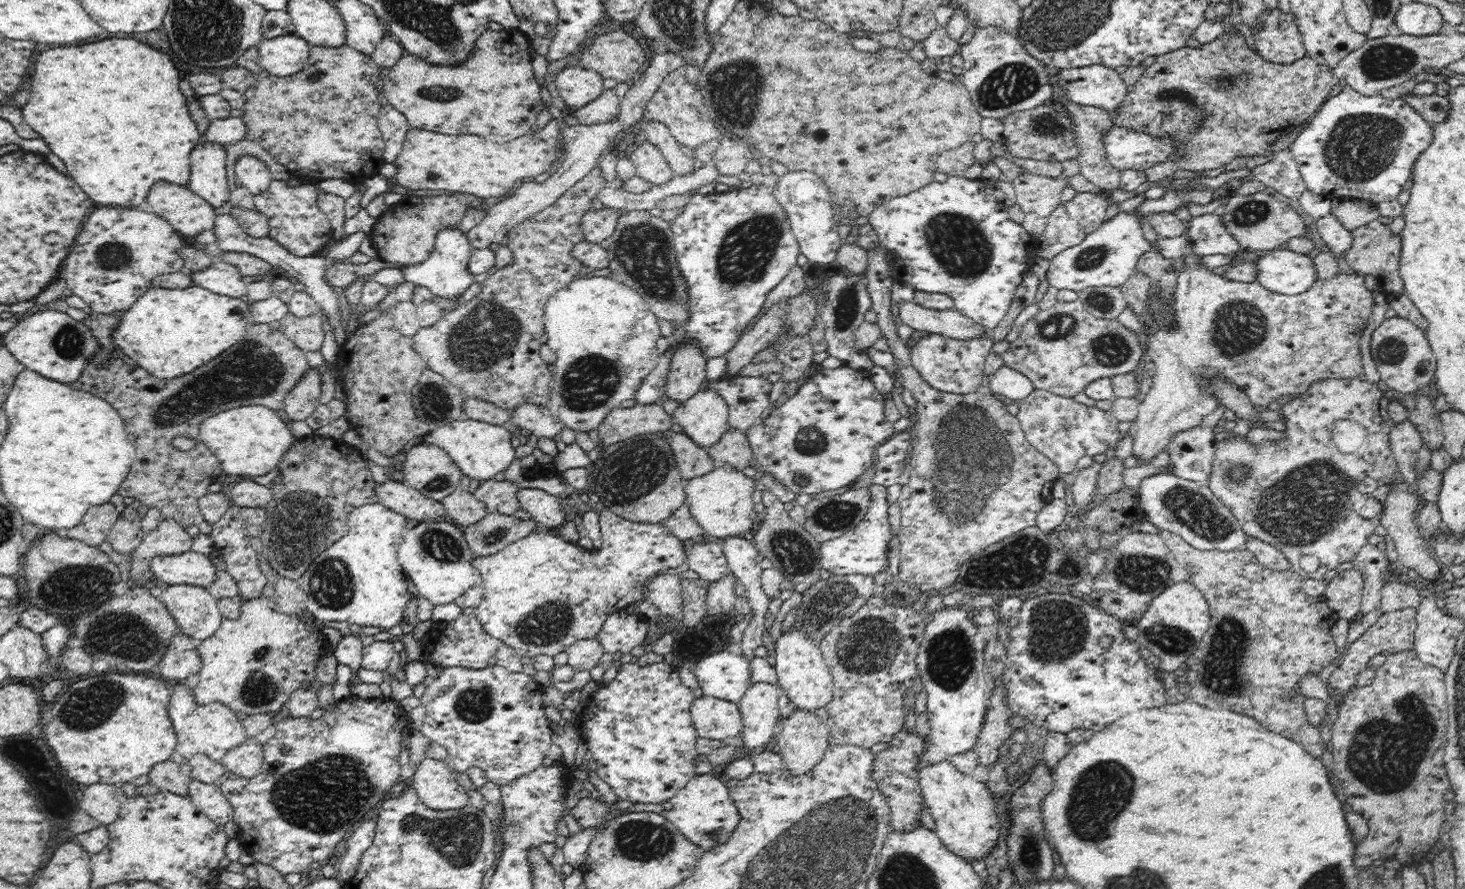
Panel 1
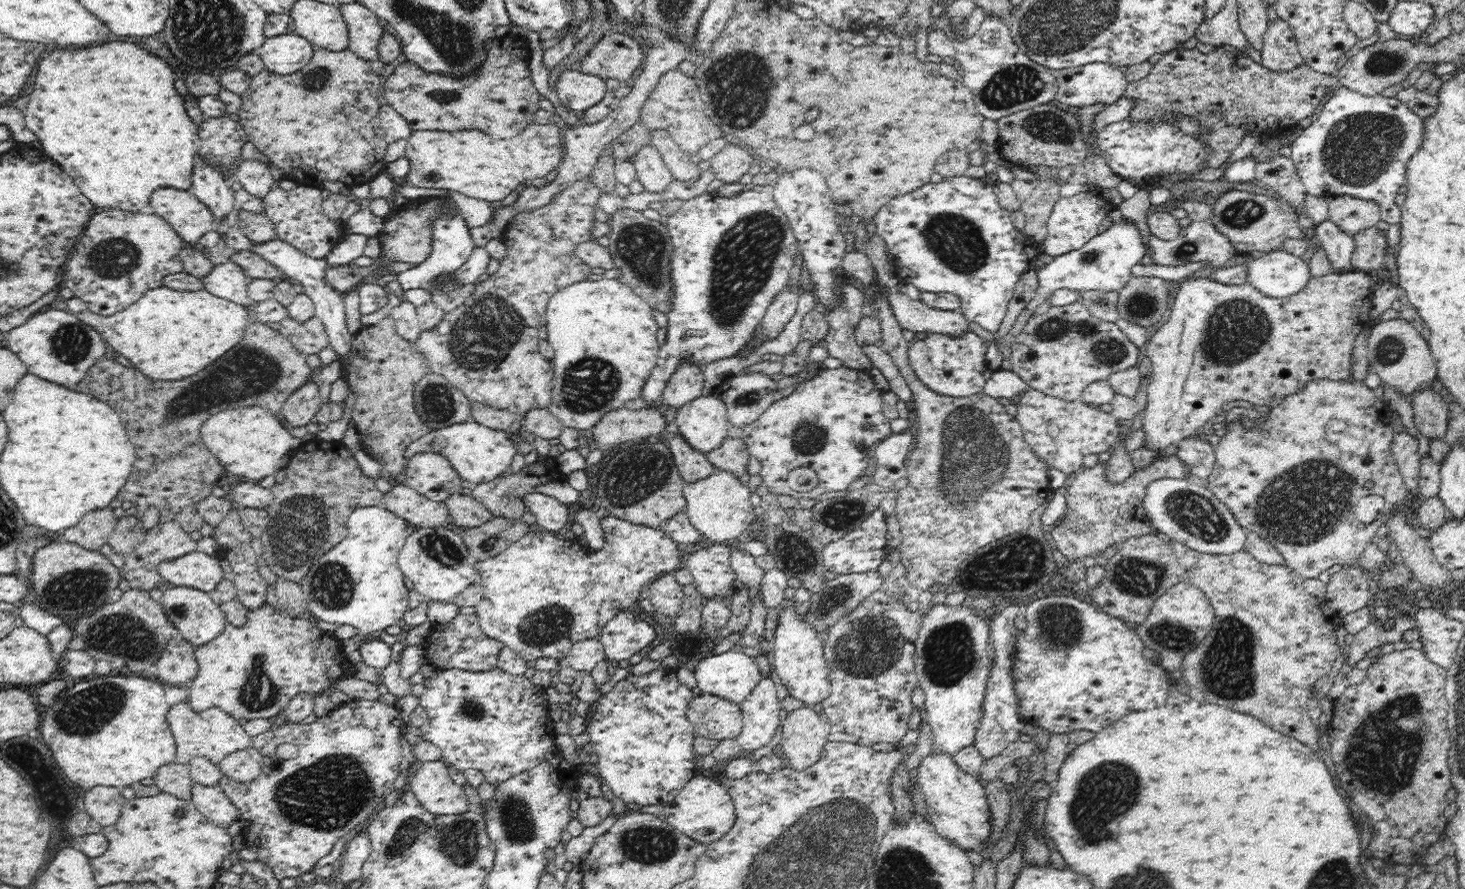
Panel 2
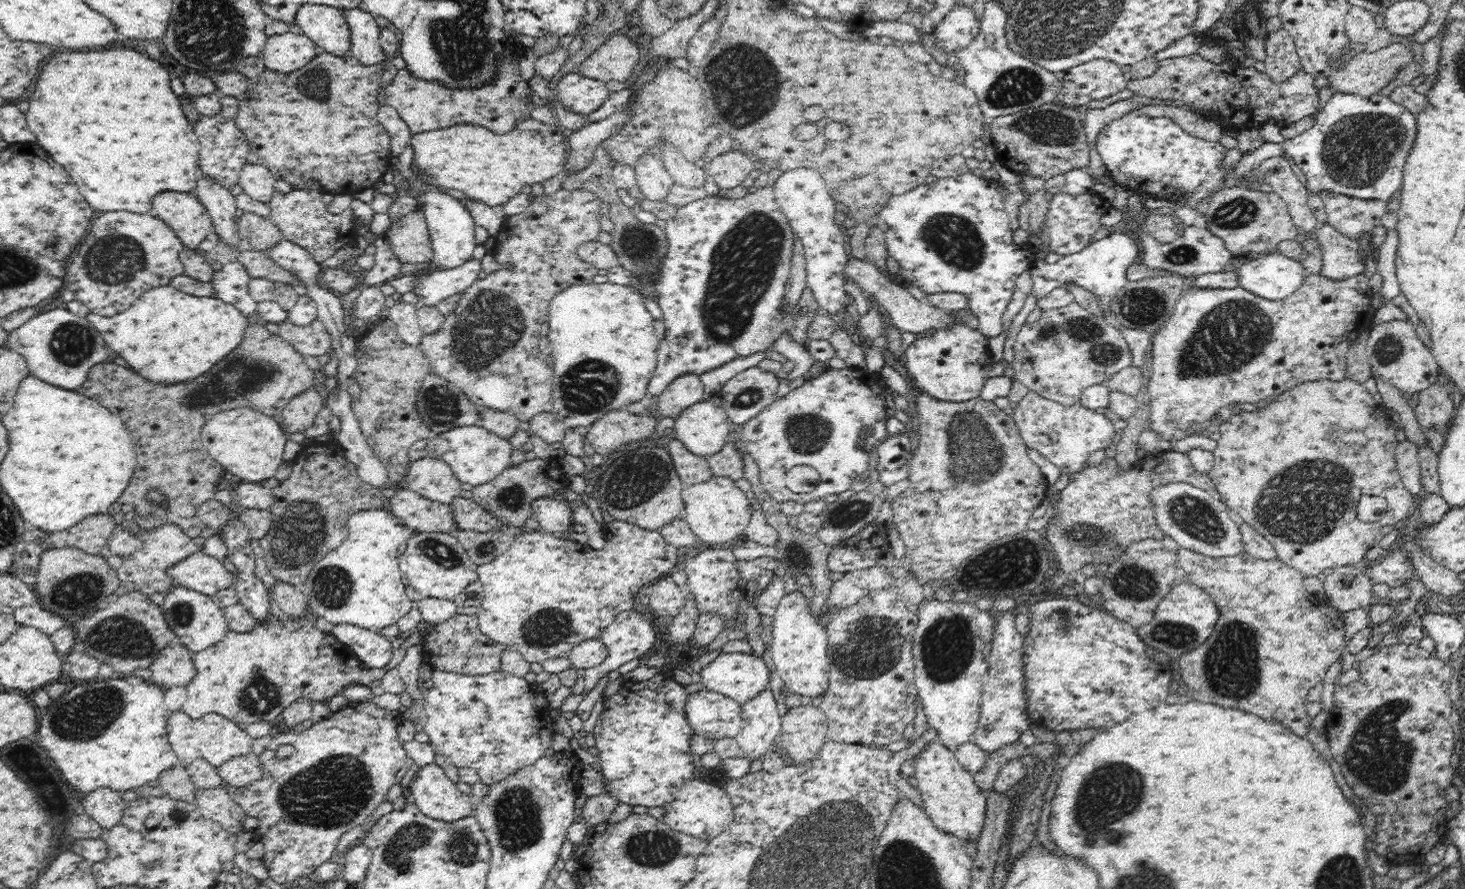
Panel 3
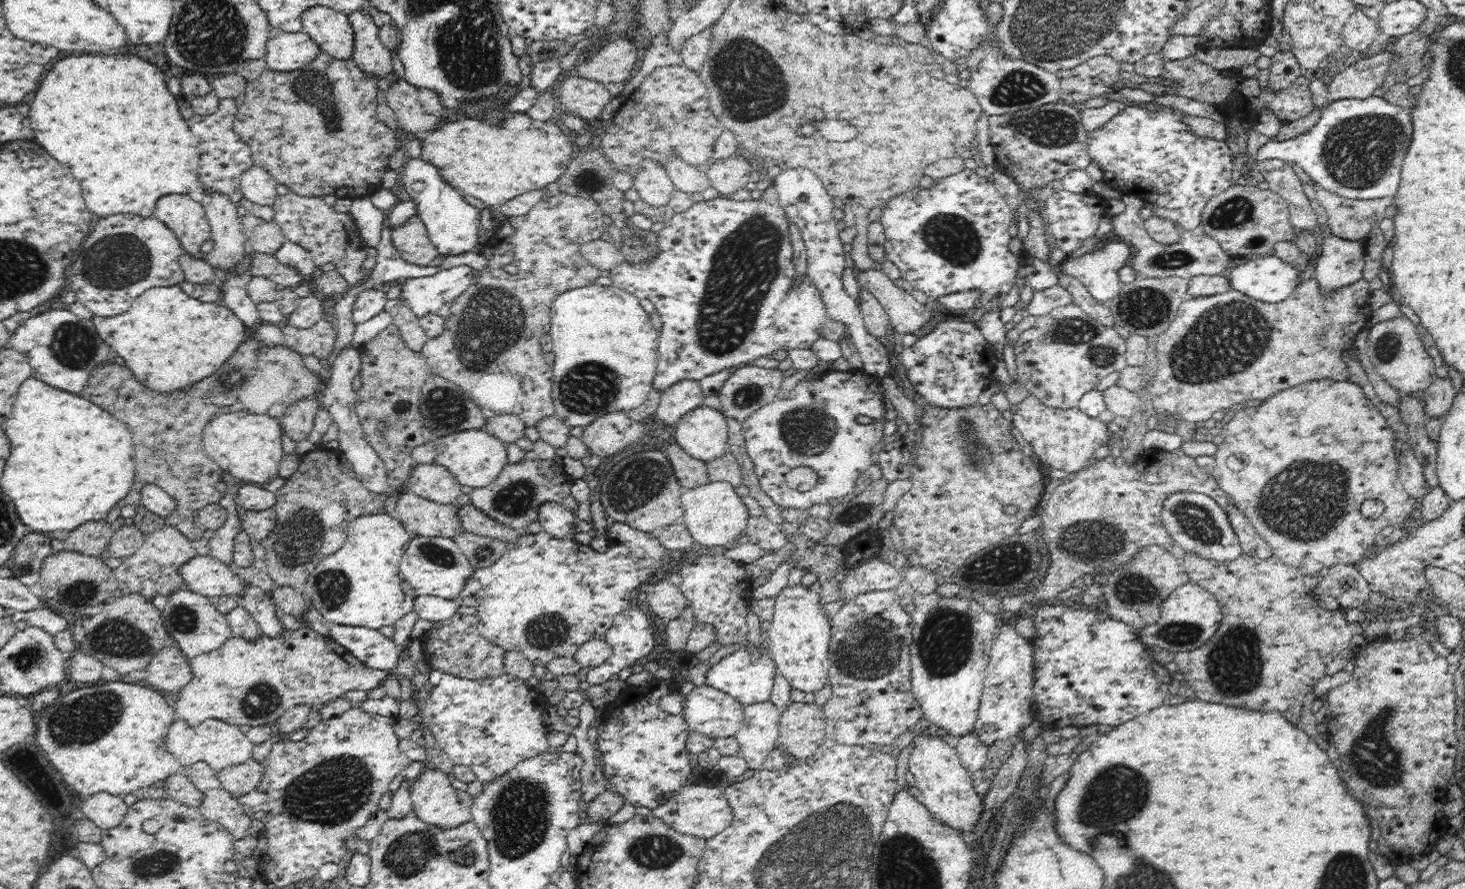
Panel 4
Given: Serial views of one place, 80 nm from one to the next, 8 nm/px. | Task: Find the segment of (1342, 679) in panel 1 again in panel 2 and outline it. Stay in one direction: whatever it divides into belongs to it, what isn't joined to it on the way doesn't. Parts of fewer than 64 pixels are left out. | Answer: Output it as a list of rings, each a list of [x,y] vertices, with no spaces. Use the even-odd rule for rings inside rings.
[[[1403,616],[1396,620],[1396,625],[1393,630],[1383,630],[1383,623],[1372,622],[1363,630],[1360,630],[1353,636],[1352,642],[1345,648],[1344,652],[1347,653],[1349,659],[1347,664],[1355,666],[1356,662],[1360,662],[1368,650],[1380,646],[1380,644],[1392,644],[1392,642],[1400,642],[1402,634],[1408,630],[1415,628],[1415,617]]]

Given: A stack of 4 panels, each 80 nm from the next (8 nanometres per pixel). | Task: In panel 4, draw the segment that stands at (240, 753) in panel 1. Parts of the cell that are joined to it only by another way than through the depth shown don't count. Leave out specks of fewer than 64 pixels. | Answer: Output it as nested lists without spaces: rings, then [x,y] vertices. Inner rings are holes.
[[[254,759],[216,772],[221,787],[233,797],[248,794],[262,784],[262,765]]]

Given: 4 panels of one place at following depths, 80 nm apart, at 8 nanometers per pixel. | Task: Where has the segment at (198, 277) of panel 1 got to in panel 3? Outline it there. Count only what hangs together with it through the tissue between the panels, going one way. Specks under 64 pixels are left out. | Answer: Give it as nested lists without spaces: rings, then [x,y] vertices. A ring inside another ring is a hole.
[[[238,261],[227,263],[219,272],[216,271],[211,283],[215,290],[215,298],[234,305],[244,317],[250,320],[251,323],[257,321],[257,303],[250,297],[248,284],[251,276],[247,273],[246,267]]]

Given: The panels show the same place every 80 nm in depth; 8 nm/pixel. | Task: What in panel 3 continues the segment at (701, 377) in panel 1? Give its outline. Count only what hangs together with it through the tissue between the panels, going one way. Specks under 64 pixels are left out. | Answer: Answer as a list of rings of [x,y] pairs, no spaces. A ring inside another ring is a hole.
[[[698,375],[676,377],[657,397],[656,406],[661,416],[675,418],[689,406],[704,401],[705,390]]]

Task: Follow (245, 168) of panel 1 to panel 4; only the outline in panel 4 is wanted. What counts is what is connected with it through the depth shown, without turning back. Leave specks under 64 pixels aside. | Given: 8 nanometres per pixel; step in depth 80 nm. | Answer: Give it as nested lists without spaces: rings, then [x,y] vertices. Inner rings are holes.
[[[258,165],[245,170],[239,178],[239,191],[243,198],[256,204],[272,206],[278,196],[276,186],[276,179]]]

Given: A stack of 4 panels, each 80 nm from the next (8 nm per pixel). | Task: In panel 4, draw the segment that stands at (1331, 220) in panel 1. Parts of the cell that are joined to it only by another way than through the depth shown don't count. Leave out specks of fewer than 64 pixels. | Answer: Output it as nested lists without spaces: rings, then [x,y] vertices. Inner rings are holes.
[[[1326,227],[1322,233],[1322,242],[1319,256],[1316,258],[1313,278],[1318,282],[1319,292],[1328,299],[1332,298],[1336,292],[1344,290],[1344,287],[1362,279],[1365,252],[1362,242],[1338,238],[1336,235],[1332,235]]]

